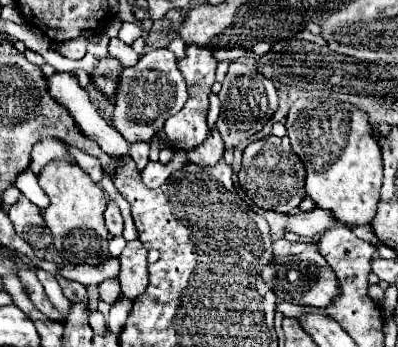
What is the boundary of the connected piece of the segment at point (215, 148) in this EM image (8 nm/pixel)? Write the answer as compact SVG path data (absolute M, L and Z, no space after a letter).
M214 129L208 133L206 141L200 143L198 147L192 147L192 149L184 149L190 163L196 163L200 167L206 167L206 165L216 165L224 153L224 141L220 137L220 133Z

